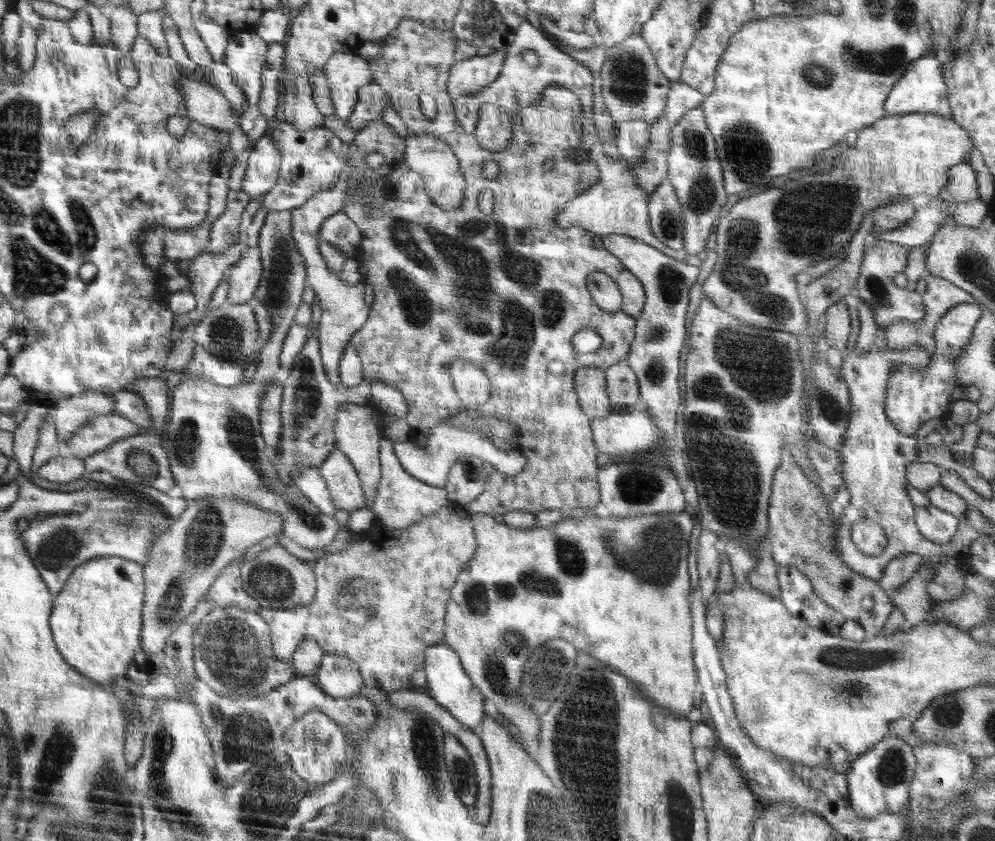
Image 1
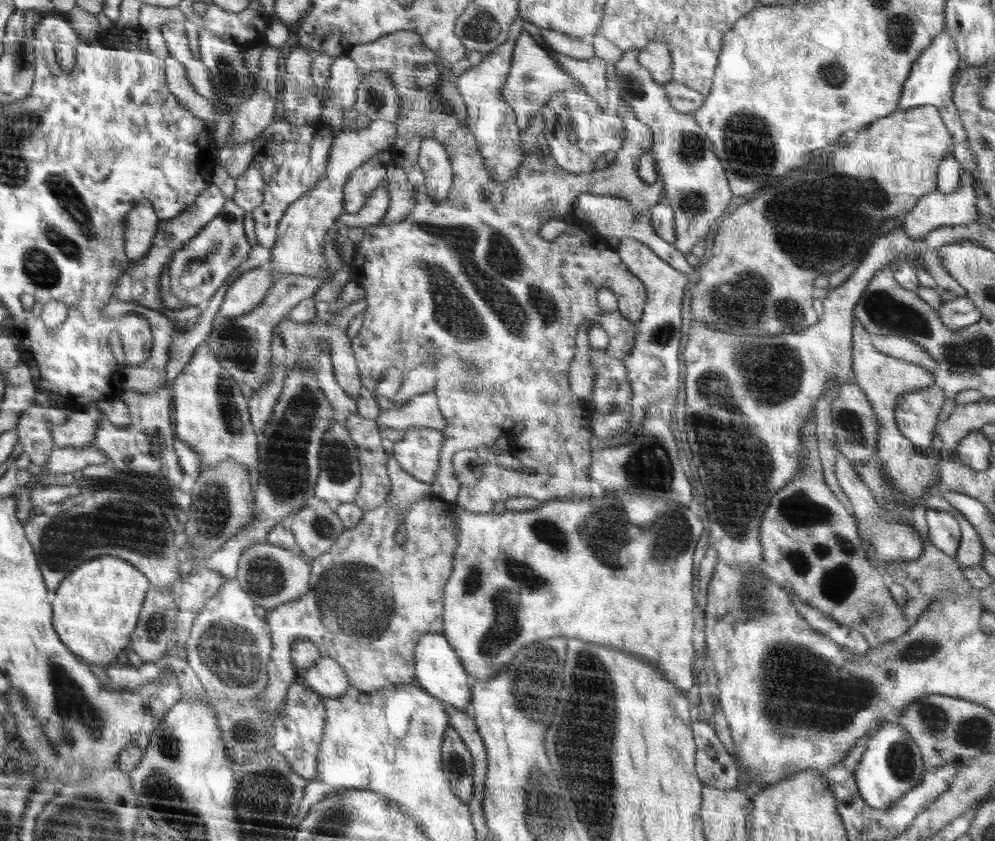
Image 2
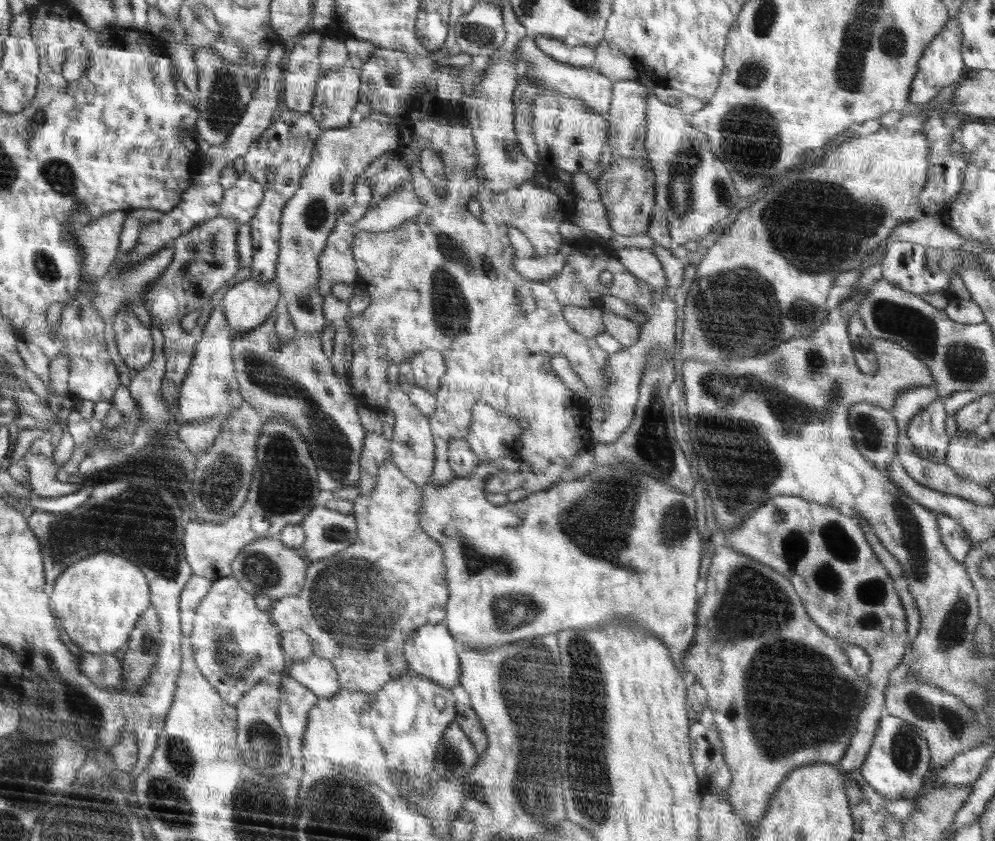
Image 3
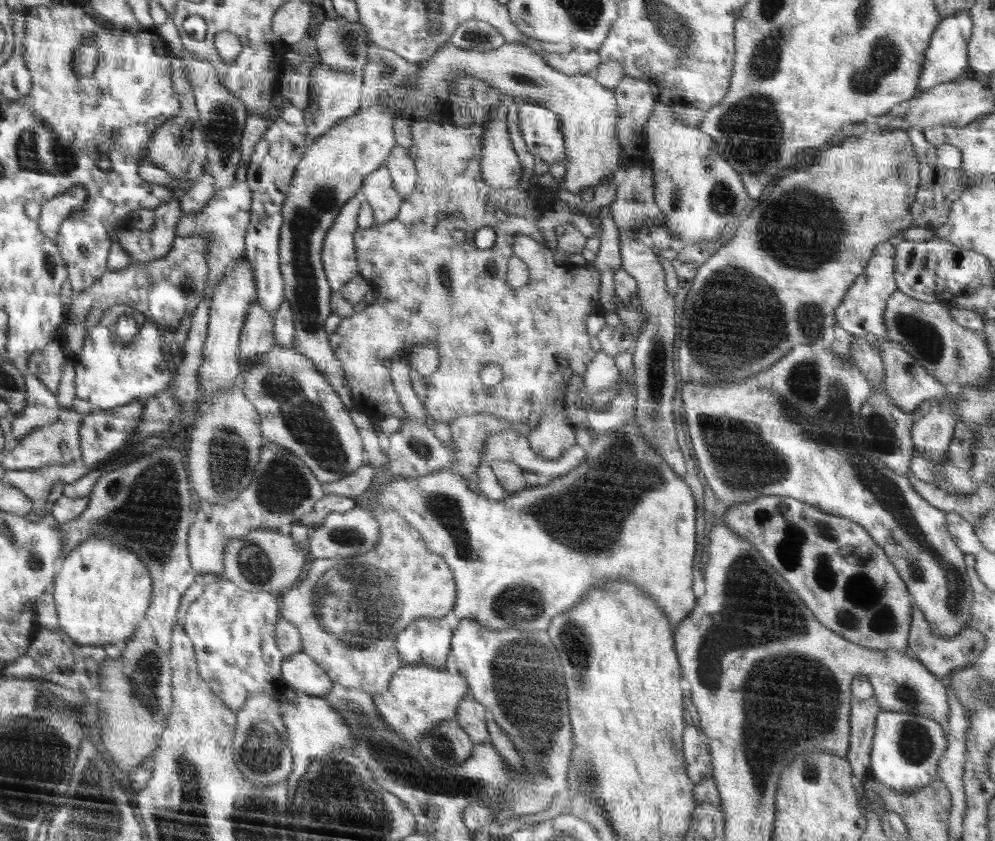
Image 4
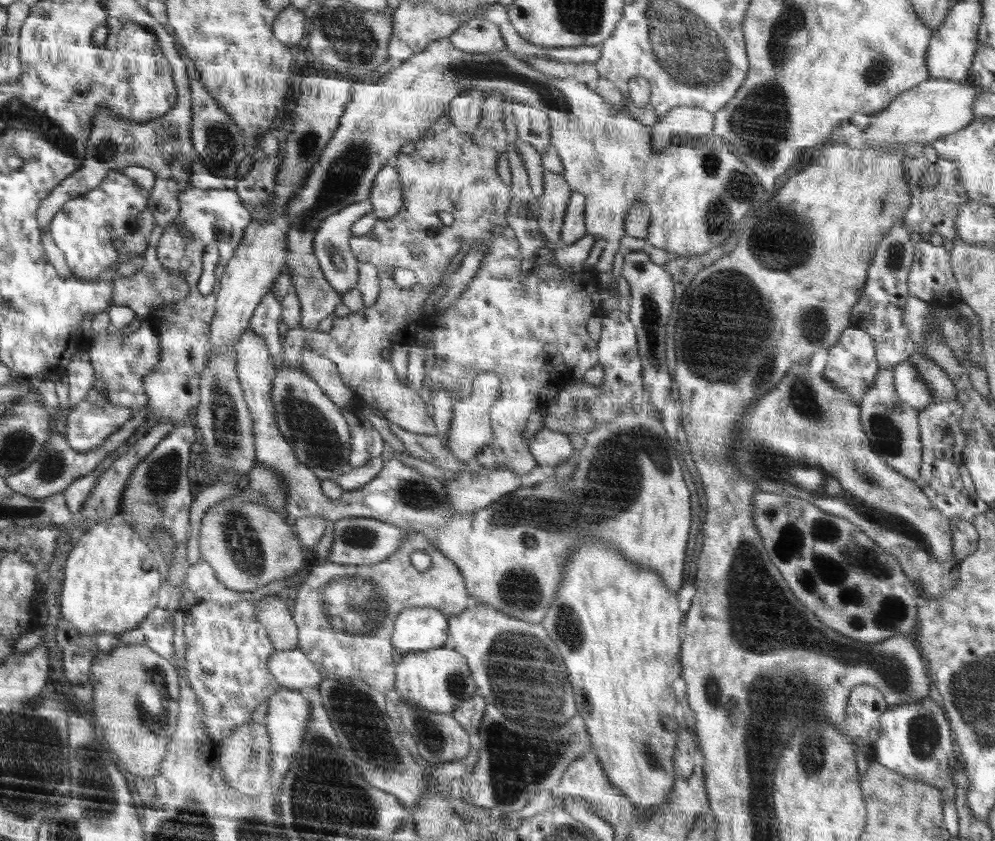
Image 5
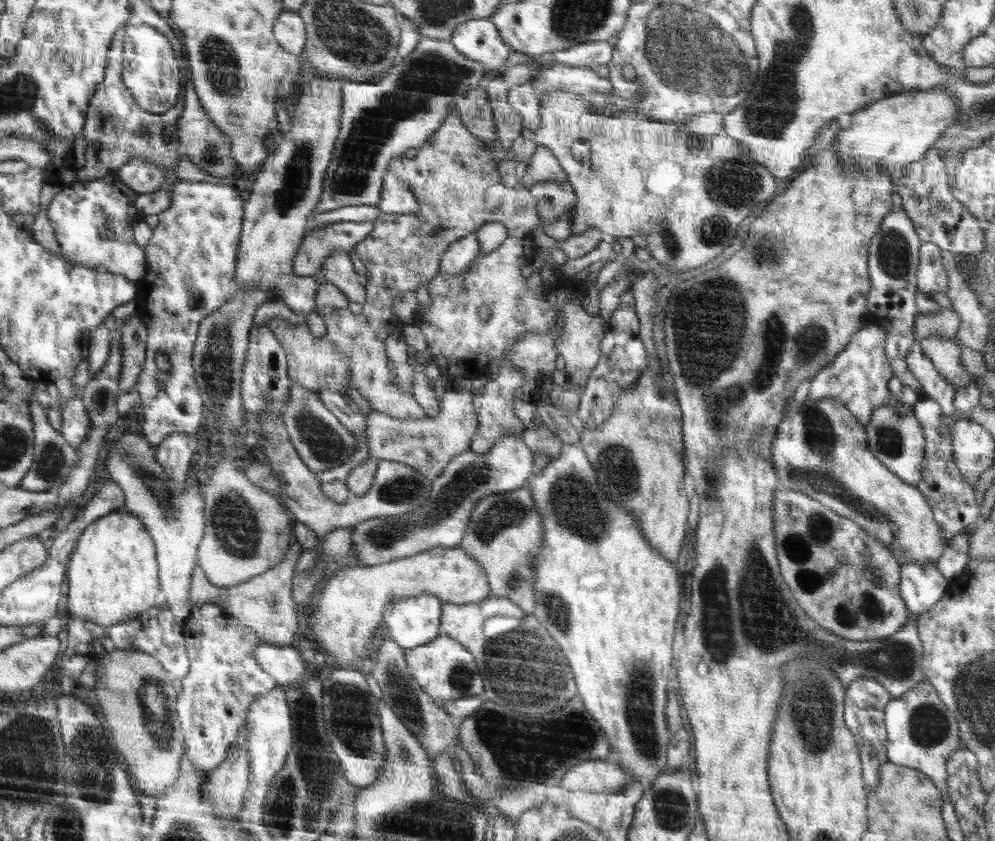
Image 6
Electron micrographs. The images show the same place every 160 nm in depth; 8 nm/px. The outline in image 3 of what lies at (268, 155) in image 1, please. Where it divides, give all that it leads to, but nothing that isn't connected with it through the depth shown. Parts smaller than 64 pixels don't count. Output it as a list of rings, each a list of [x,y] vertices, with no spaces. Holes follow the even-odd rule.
[[[244,172],[237,176],[232,188],[224,191],[218,215],[234,220],[238,226],[245,225],[252,222],[263,199],[264,186]]]

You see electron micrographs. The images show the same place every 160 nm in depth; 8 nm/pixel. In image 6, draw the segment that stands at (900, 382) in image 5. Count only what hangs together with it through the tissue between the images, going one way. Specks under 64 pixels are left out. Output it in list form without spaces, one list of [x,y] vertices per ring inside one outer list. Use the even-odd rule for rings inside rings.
[[[919,339],[912,344],[910,352],[906,355],[905,361],[909,368],[909,373],[922,384],[921,397],[933,398],[941,406],[943,418],[954,416],[954,395],[956,388],[935,369],[932,361],[923,355],[922,345]]]

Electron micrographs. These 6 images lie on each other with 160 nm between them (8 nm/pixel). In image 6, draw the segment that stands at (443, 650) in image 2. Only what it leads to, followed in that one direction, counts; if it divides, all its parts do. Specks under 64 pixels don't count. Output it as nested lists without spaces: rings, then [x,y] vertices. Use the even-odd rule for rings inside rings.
[[[433,594],[399,598],[385,608],[389,636],[404,650],[421,647],[438,636],[440,599]]]

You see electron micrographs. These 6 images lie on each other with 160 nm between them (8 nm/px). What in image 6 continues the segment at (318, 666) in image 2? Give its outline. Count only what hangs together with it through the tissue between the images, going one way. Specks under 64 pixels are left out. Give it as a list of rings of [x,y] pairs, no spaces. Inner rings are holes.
[[[262,641],[255,648],[254,656],[257,657],[258,664],[274,677],[277,684],[287,685],[288,682],[296,680],[300,682],[300,678],[304,678],[306,674],[302,655],[292,646],[274,646]]]

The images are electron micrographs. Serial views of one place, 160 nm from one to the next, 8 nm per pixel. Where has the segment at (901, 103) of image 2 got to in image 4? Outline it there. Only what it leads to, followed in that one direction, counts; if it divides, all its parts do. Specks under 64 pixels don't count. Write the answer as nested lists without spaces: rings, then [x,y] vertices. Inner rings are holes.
[[[969,11],[955,13],[952,17],[942,19],[932,35],[930,44],[925,52],[922,74],[918,80],[918,92],[925,92],[930,88],[951,81],[958,81],[966,76],[968,68],[967,42],[973,29],[972,17]]]

